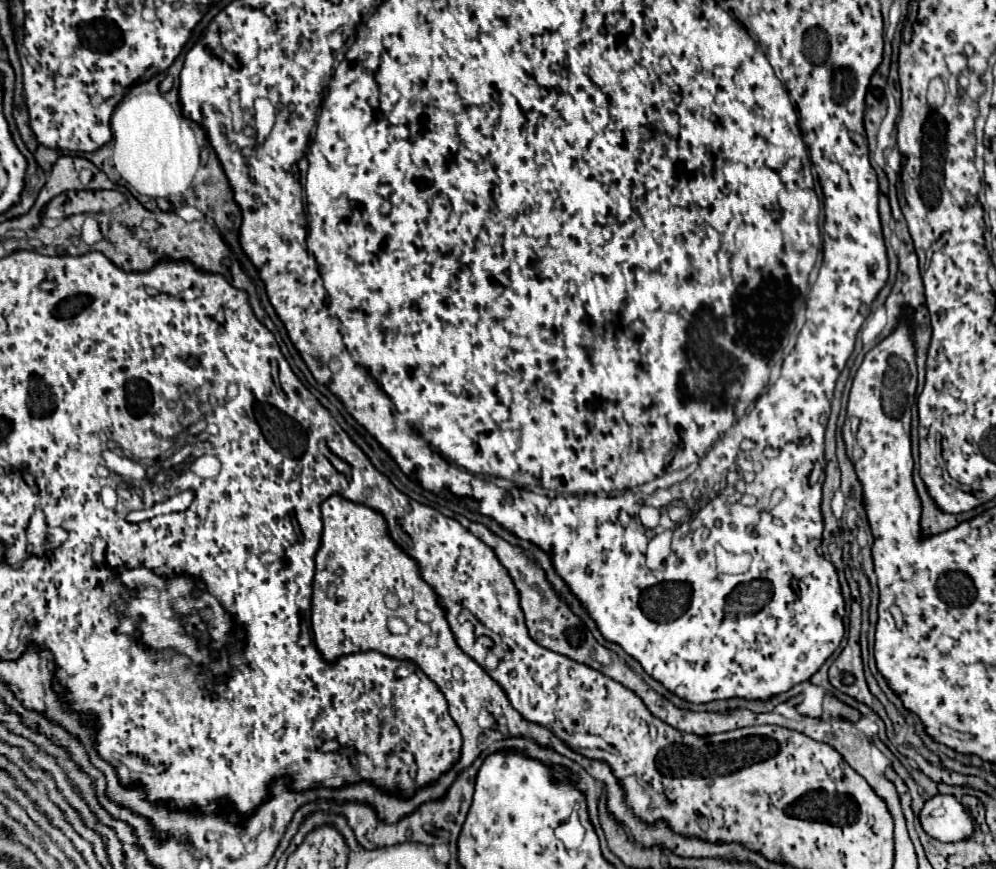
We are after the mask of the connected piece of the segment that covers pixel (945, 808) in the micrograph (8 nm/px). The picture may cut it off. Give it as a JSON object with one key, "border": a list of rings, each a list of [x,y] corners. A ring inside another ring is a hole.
{"border":[[[951,795],[931,797],[921,813],[919,821],[925,833],[937,841],[961,841],[973,835],[973,819],[965,807]]]}

